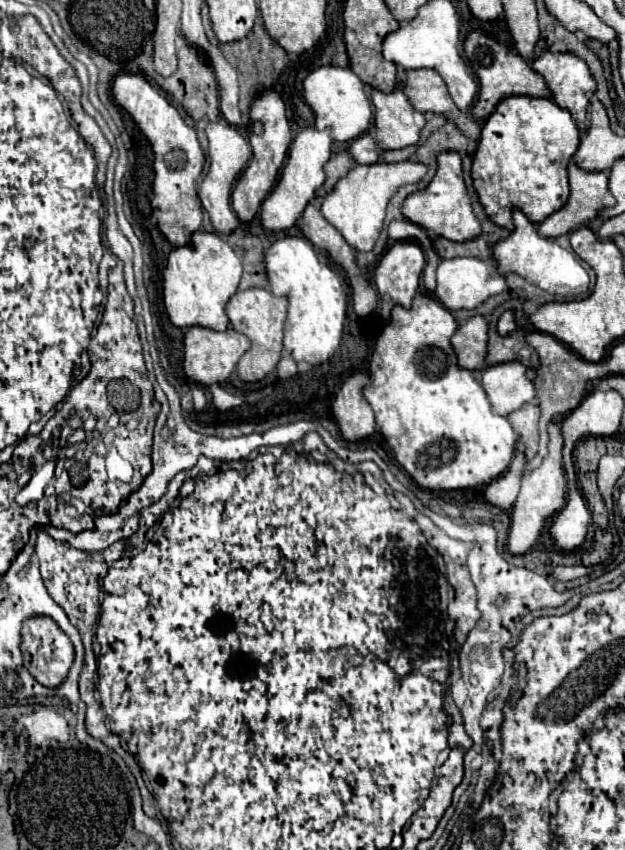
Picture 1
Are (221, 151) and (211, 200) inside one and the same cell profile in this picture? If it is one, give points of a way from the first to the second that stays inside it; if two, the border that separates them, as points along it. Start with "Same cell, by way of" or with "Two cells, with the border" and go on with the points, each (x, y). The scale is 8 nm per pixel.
Same cell, by way of (222, 176)

